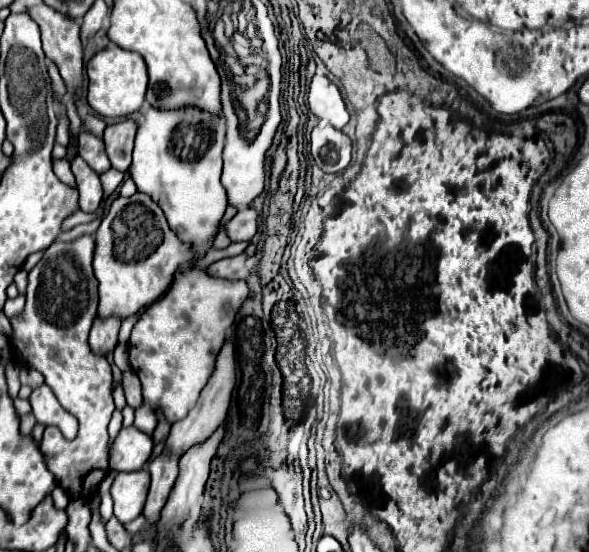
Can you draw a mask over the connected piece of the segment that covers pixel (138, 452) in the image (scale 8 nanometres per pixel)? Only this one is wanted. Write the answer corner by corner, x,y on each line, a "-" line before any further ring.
137,427
121,429
111,447
109,467
115,471
139,471
153,453
153,437

